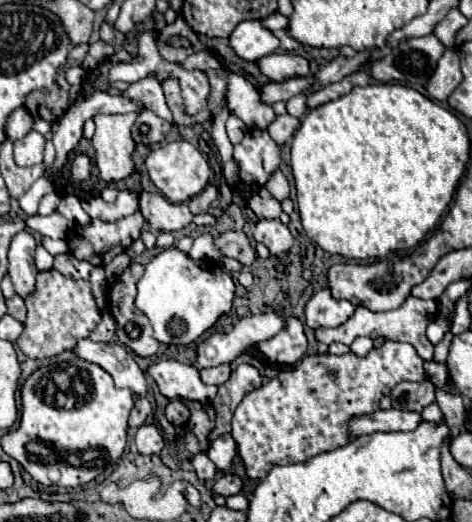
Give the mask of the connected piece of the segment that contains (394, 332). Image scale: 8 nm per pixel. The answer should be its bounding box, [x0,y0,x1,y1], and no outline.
[314,296,438,360]

